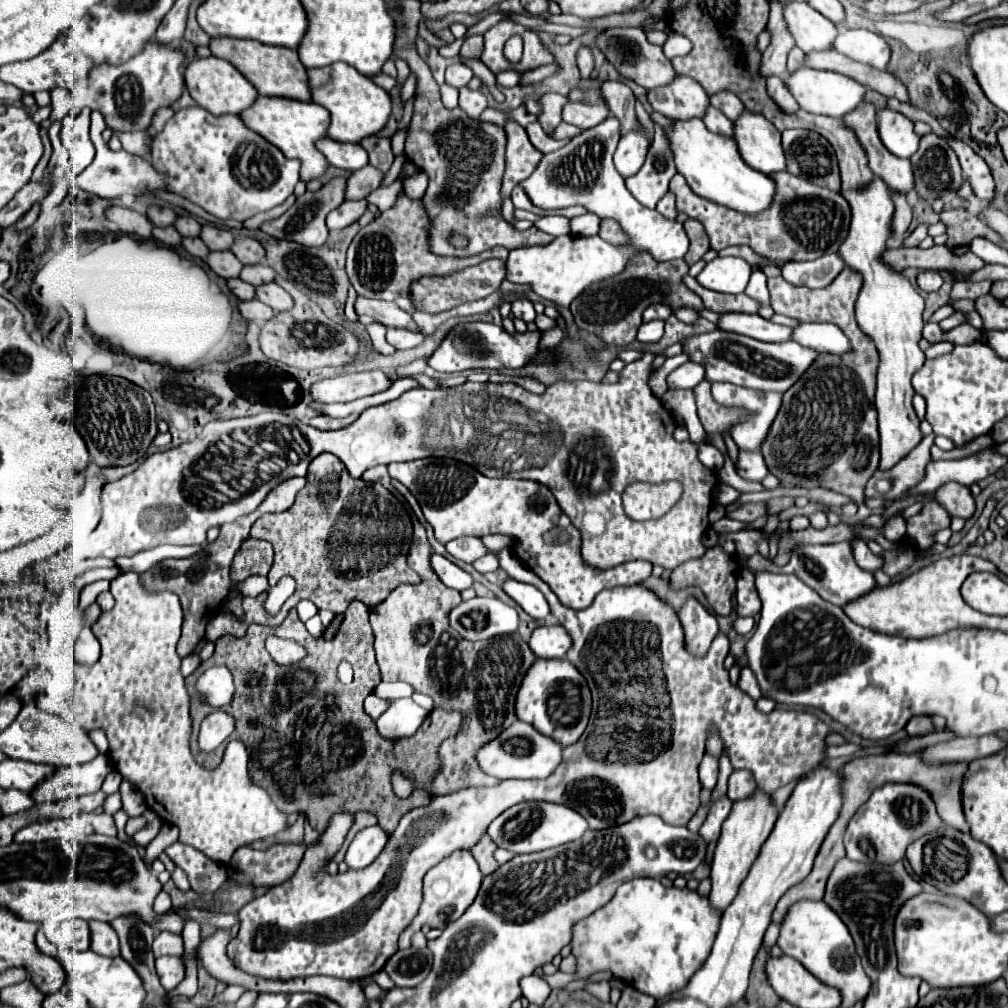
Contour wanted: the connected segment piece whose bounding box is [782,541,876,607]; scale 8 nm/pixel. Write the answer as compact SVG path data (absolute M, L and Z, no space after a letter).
M842 541L842 543L832 543L832 545L796 547L790 557L788 571L782 571L782 573L792 573L792 575L800 577L806 585L816 589L822 599L826 599L838 607L862 597L864 593L868 593L876 587L874 575L856 565L854 555L852 555L852 541Z

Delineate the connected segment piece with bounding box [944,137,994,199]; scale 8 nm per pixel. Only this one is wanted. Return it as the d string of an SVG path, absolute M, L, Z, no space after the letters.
M944 137L944 139L948 141L948 145L952 145L952 151L956 153L962 173L968 179L972 191L982 199L992 199L994 197L994 181L992 181L992 173L990 173L986 161L982 161L982 157L978 157L962 141L952 139L952 137Z

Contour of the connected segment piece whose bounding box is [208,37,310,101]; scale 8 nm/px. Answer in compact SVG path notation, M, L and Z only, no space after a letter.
M216 37L210 39L210 51L214 57L226 59L232 63L258 91L258 95L270 95L270 97L292 97L310 101L310 89L308 89L308 77L306 69L298 59L298 53L288 47L272 47L264 45L260 41L250 39L230 39L230 37Z

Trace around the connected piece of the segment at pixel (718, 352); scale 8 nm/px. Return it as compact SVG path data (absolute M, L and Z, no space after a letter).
M716 329L712 333L690 335L690 337L682 339L680 343L684 345L684 353L690 357L690 361L700 363L706 369L706 375L704 375L706 381L710 381L710 383L728 381L728 383L750 387L756 391L784 393L798 381L798 377L818 357L816 351L802 347L796 341L764 343L764 341L756 341L756 339L750 339L744 335L726 333L720 329Z

